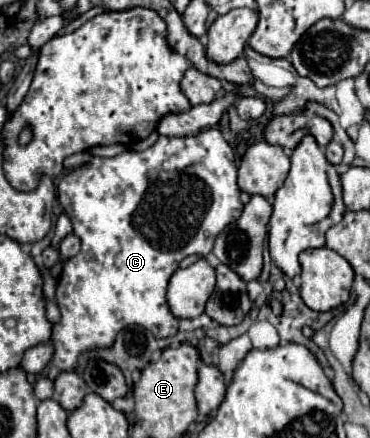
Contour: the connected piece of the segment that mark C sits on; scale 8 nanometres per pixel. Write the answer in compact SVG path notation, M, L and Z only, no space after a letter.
M207 128L201 130L195 136L189 138L167 138L167 136L159 136L157 142L147 148L145 152L135 152L135 150L125 150L119 156L113 158L91 158L89 166L79 166L71 172L67 172L59 186L57 186L57 198L61 202L61 206L65 208L65 214L69 216L71 224L73 224L73 232L81 238L81 250L77 256L69 258L63 266L61 278L57 282L57 304L61 308L61 322L57 322L53 326L53 346L55 346L55 356L49 364L49 372L47 376L51 380L55 380L59 376L59 372L65 370L75 370L77 366L77 358L81 352L93 350L93 348L109 348L113 346L113 338L117 336L119 330L123 330L125 326L137 324L147 328L149 332L153 332L155 338L169 338L177 332L179 320L165 308L165 290L167 290L167 282L173 276L173 272L179 268L179 262L187 256L201 256L201 254L209 254L213 250L213 242L217 238L217 234L229 226L231 222L235 222L241 216L243 204L239 200L239 186L237 186L237 166L235 166L235 154L231 150L231 146L227 144L227 140L223 138L223 134L217 128Z

